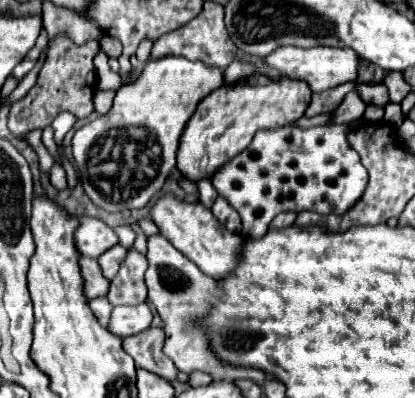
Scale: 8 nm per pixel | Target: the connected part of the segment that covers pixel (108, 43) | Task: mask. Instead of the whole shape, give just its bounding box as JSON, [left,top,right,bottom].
[100,35,122,58]

